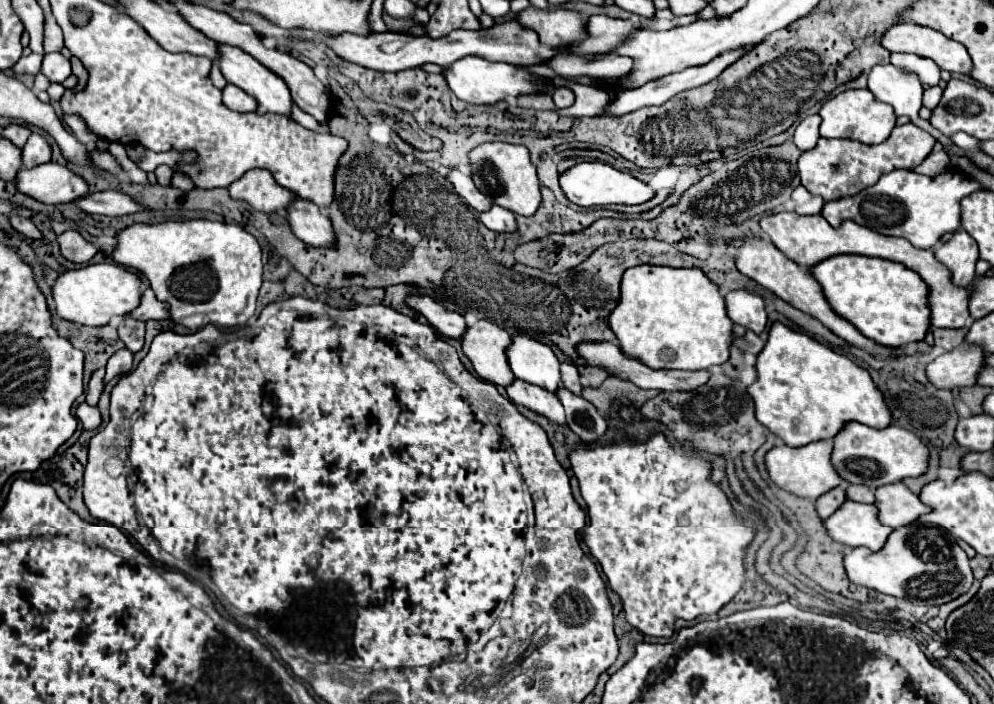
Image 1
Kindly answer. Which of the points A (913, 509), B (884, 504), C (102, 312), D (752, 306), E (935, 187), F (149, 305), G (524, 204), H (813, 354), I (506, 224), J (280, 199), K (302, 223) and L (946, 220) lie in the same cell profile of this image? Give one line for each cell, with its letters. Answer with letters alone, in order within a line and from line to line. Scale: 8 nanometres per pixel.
A B
C
D
E L
F
G
H
I
J
K

